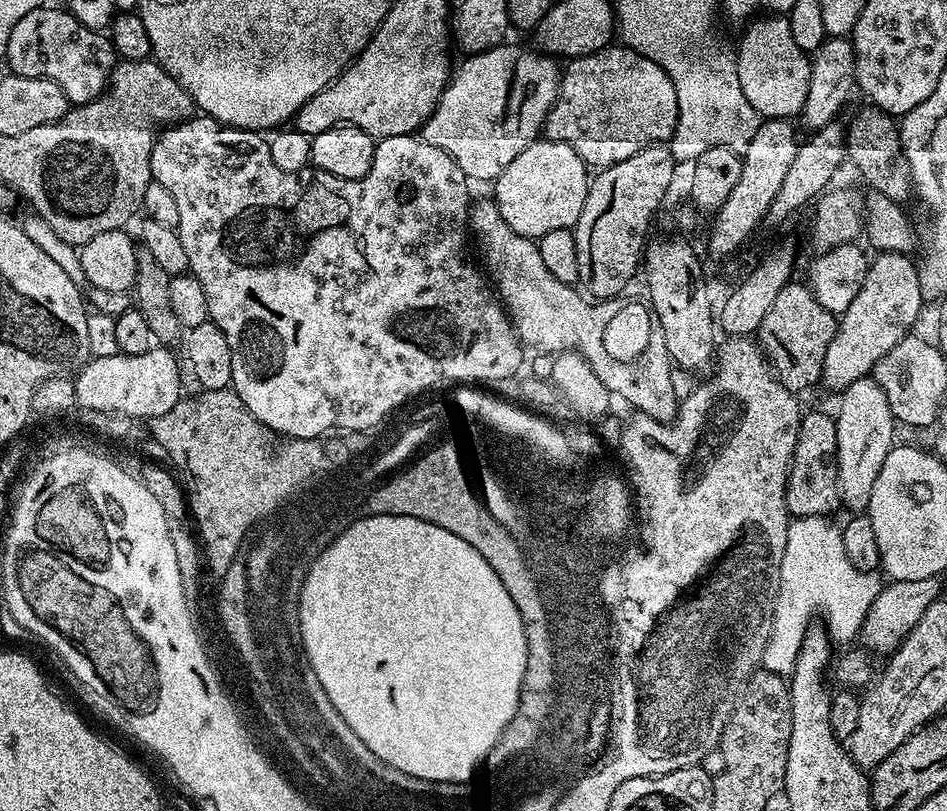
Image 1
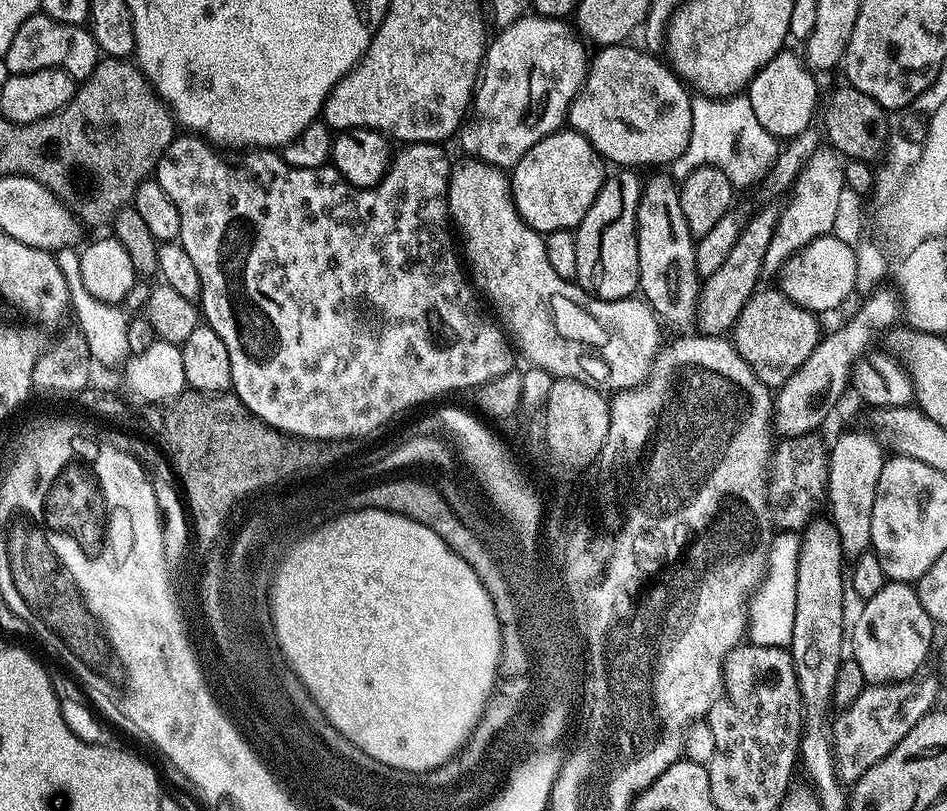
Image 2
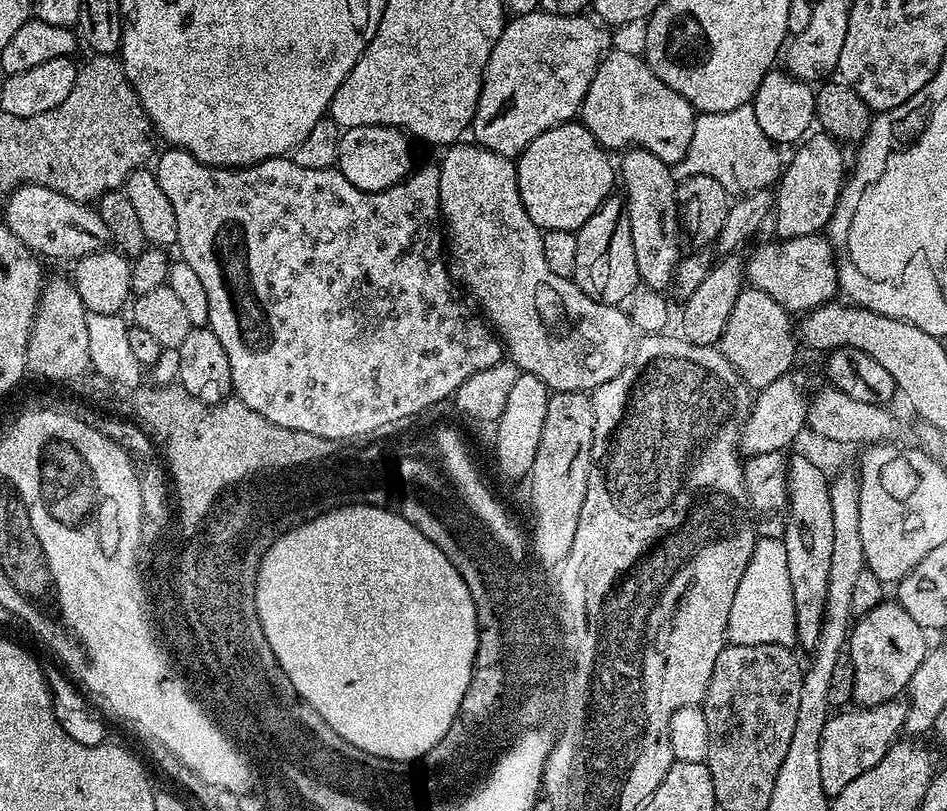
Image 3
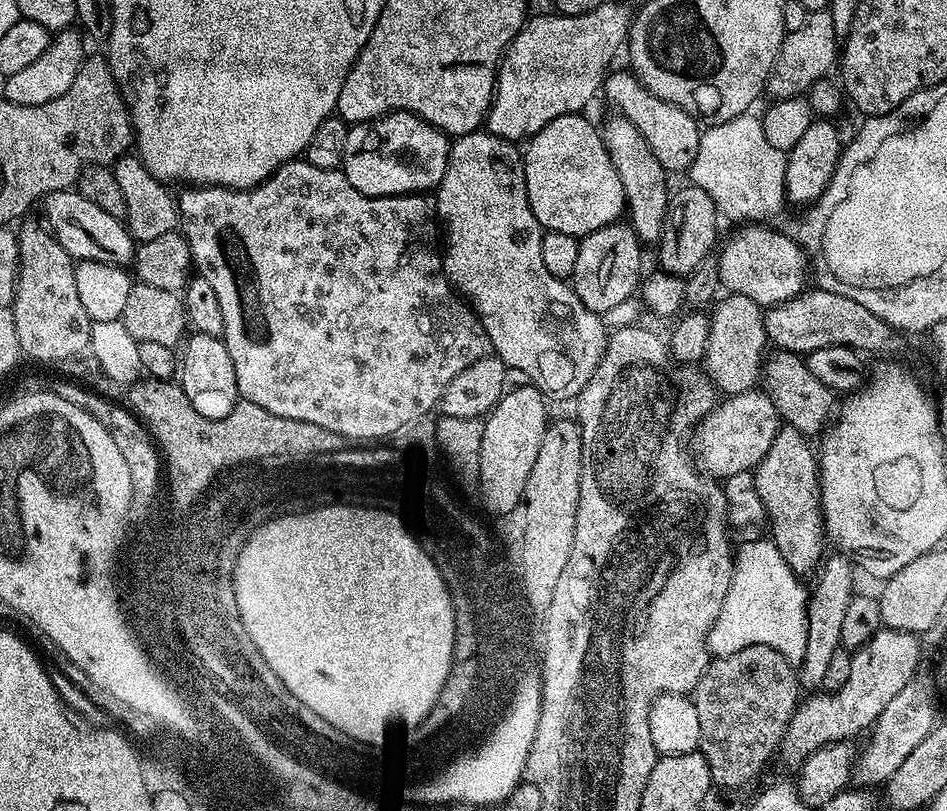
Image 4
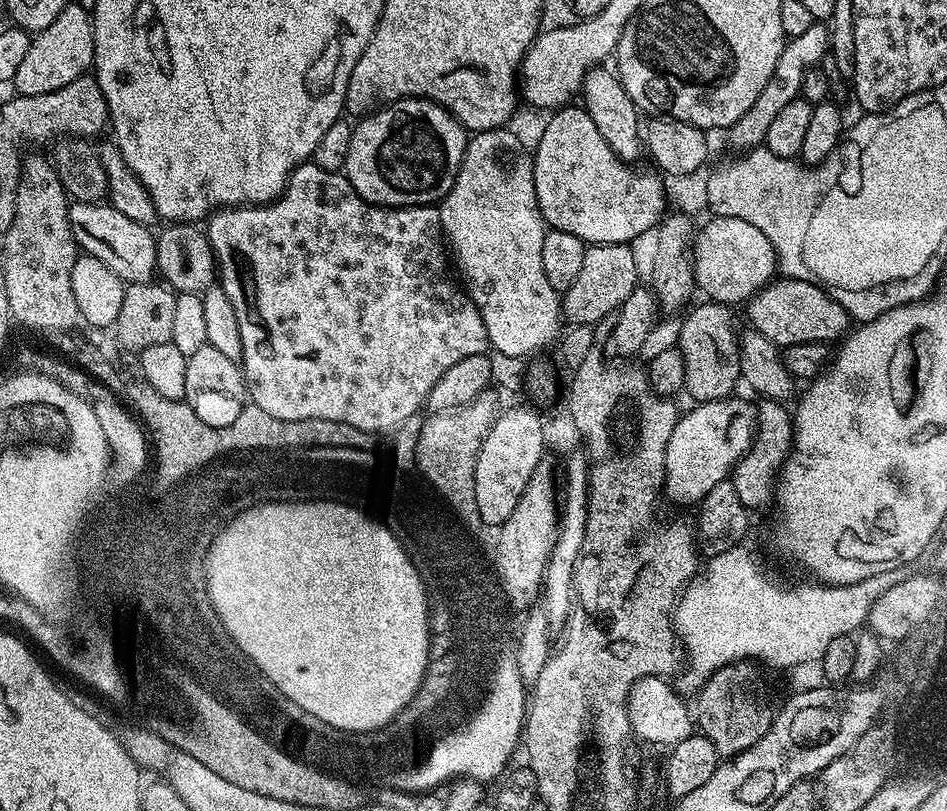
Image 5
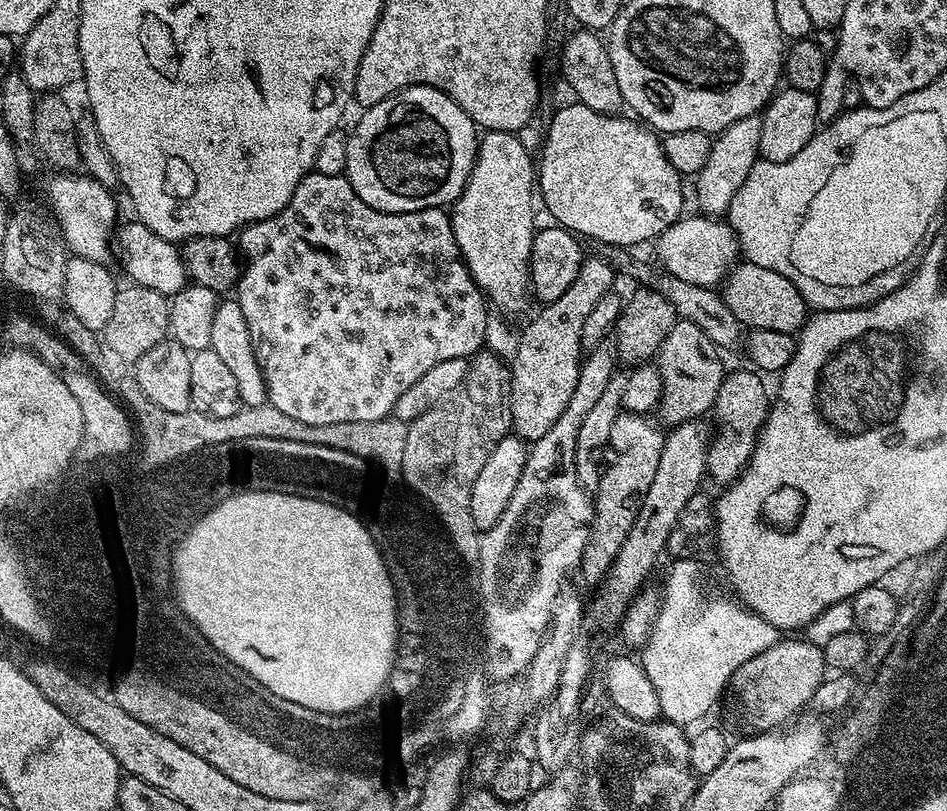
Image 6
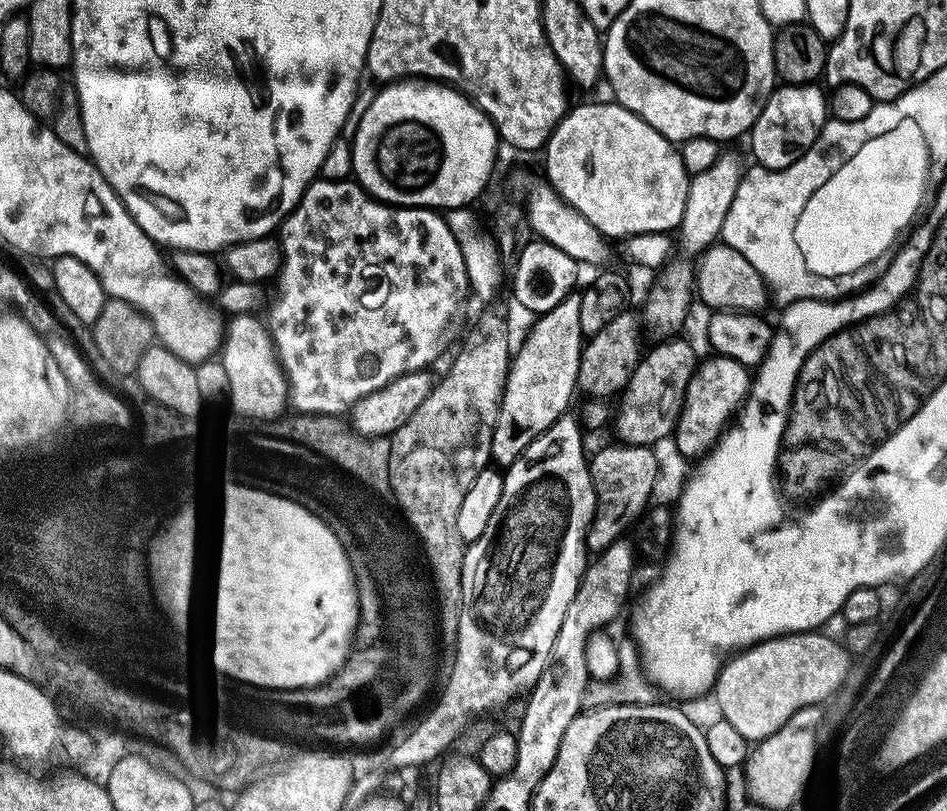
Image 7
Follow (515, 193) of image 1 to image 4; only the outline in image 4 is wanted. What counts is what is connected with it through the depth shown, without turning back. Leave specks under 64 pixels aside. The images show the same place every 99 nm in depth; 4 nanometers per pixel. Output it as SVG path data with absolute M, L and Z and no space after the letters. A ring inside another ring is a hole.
M587 115L554 118L543 130L527 141L528 149L523 149L524 173L526 174L526 194L530 198L530 210L538 218L540 227L549 232L561 232L577 238L589 236L594 230L617 223L625 215L622 178L610 162L610 154L604 145L603 135L587 120Z

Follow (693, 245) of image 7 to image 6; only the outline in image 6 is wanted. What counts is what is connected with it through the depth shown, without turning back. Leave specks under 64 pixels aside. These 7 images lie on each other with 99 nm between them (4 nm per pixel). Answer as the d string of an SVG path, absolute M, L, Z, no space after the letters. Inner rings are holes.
M760 116L738 118L726 130L722 130L713 139L710 146L710 158L706 158L706 166L694 178L696 184L696 200L700 203L699 211L705 216L720 218L727 213L730 202L734 202L734 194L742 190L742 182L746 182L746 174L754 170L757 160L761 159L760 139L762 138L762 122Z

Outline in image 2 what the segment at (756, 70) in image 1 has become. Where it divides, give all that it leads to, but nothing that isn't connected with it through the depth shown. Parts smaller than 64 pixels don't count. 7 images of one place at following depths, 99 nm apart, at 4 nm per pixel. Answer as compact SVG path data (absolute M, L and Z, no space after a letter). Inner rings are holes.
M781 50L770 58L756 71L746 89L750 106L754 106L754 118L758 118L758 122L762 122L762 126L766 126L766 130L777 138L791 138L811 127L814 122L812 114L816 110L817 77L801 57L799 60L788 51Z

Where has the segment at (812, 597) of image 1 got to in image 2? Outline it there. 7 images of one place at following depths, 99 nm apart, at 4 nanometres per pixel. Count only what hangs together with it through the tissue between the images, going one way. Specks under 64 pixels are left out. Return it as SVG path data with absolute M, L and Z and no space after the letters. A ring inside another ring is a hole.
M780 530L773 535L768 555L768 575L766 584L768 597L753 599L748 606L747 639L758 646L788 648L792 643L792 623L794 622L794 598L796 597L796 563L800 554L801 537L795 532Z

